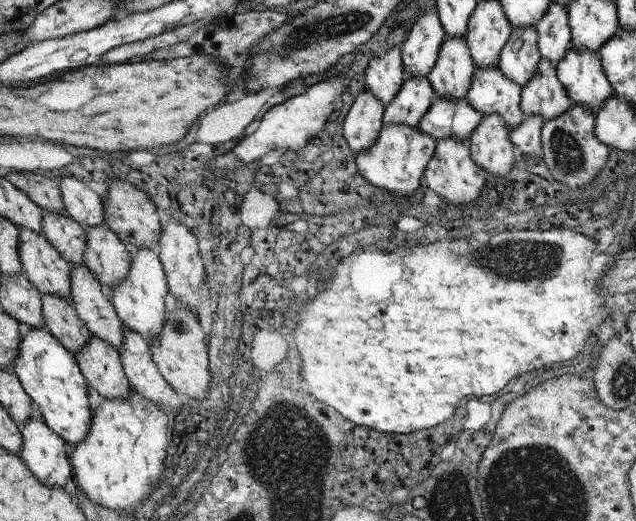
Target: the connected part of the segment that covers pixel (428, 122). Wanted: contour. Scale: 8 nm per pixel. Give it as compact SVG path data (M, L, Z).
M432 98L432 106L424 114L418 128L432 136L432 140L458 138L468 142L482 120L482 112L474 110L466 98Z

